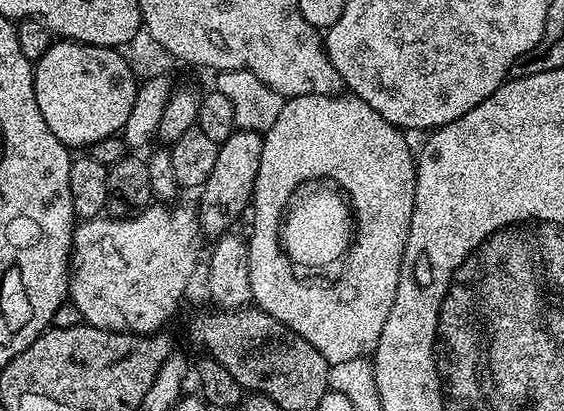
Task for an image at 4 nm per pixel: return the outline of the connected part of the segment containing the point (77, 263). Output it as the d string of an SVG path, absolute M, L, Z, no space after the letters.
M150 205L144 211L130 215L128 219L116 217L98 217L96 219L86 219L78 222L73 228L73 254L71 256L71 270L69 272L69 299L79 309L82 320L91 327L102 327L108 331L132 331L135 335L151 335L162 330L161 327L177 311L177 306L181 303L181 298L185 295L185 290L189 287L189 282L193 279L193 274L197 271L197 254L201 247L197 244L197 239L202 238L201 221L197 217L197 212L191 206L173 207L177 205Z

